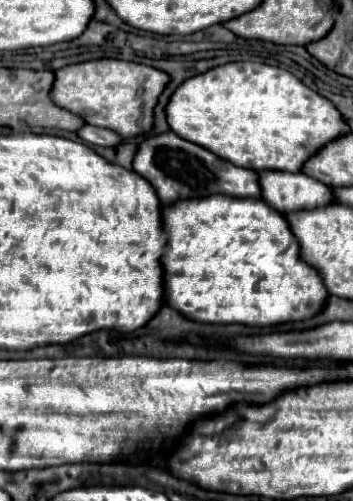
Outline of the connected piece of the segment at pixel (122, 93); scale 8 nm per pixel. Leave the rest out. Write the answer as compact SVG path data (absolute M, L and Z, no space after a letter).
M94 59L94 61L74 63L74 65L66 65L62 69L56 69L54 83L50 89L50 99L58 107L82 117L84 123L88 123L88 125L110 129L110 131L118 133L120 137L136 137L136 135L152 129L152 109L154 109L156 99L162 93L166 83L168 83L168 75L164 71L154 69L154 67L130 63L130 61L120 61L120 59Z

